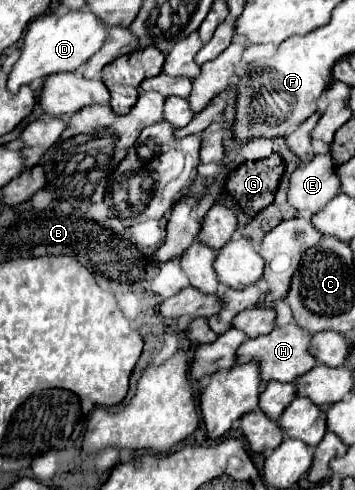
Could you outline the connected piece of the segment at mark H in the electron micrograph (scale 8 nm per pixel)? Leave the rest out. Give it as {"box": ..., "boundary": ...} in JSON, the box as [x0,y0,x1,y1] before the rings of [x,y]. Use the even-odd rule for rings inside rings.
{"box":[237,322,317,382],"boundary":[[[291,322],[283,328],[273,328],[267,336],[259,336],[259,338],[243,342],[239,346],[239,352],[237,352],[237,362],[239,364],[257,362],[263,382],[269,382],[269,380],[293,382],[295,378],[303,376],[305,372],[309,372],[317,364],[317,360],[307,352],[309,350],[309,340],[311,340],[311,334],[307,334],[301,326]]]}

